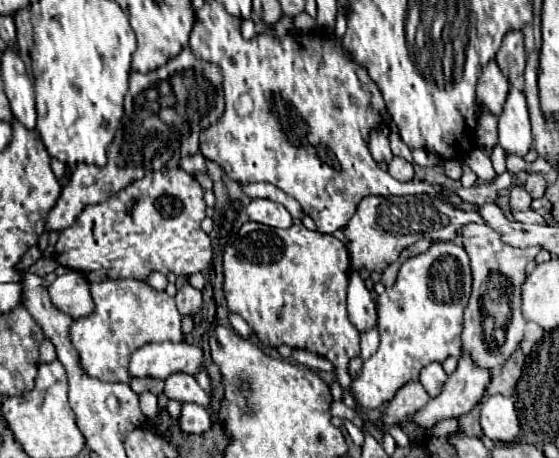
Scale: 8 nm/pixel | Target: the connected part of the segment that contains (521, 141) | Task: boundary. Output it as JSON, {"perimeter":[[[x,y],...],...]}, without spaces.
{"perimeter":[[[510,89],[510,95],[504,103],[504,111],[498,117],[498,145],[510,153],[524,157],[532,147],[530,117],[524,93]]]}

